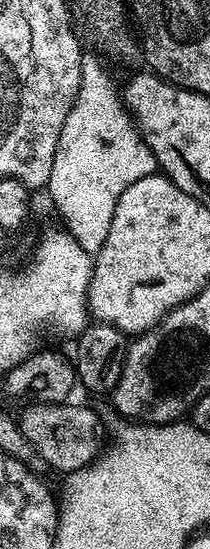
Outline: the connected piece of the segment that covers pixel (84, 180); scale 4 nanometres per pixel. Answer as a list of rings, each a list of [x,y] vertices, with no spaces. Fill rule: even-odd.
[[[85,56],[82,60],[81,84],[73,108],[70,109],[65,124],[62,125],[50,179],[46,185],[56,210],[64,220],[62,222],[64,227],[77,240],[77,244],[90,254],[98,253],[105,242],[113,212],[116,211],[116,200],[120,198],[125,188],[131,187],[145,176],[156,173],[157,170],[153,152],[147,146],[120,89],[118,92],[114,82],[100,65],[102,63],[93,56]]]

